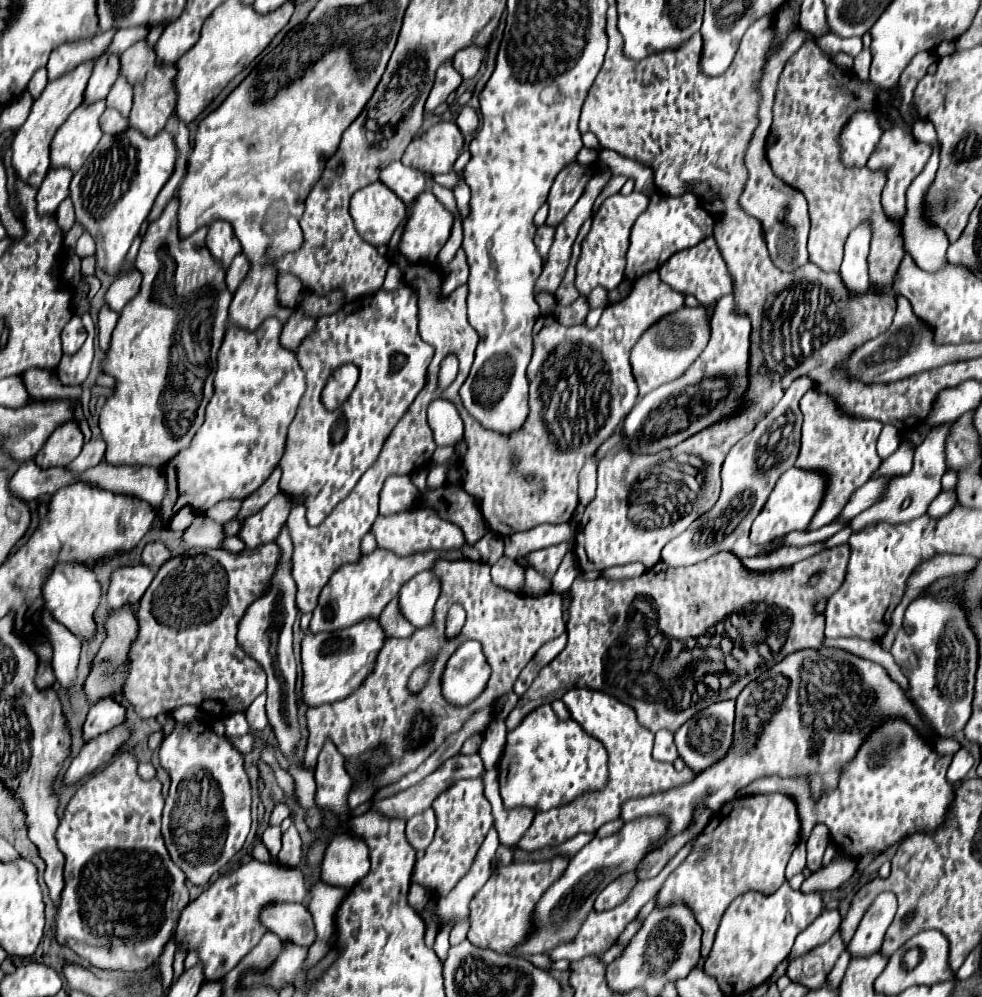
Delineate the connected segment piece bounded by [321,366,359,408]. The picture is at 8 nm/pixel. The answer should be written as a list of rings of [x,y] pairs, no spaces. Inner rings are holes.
[[[341,366],[339,374],[335,374],[335,378],[331,378],[331,382],[325,386],[323,390],[323,404],[327,408],[335,408],[339,402],[343,402],[343,398],[347,394],[351,394],[355,382],[357,382],[359,370],[355,370],[355,366]]]

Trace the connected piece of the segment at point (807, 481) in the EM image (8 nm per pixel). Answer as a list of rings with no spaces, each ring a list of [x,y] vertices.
[[[789,468],[787,472],[781,474],[777,480],[769,500],[765,502],[763,510],[755,518],[749,538],[754,544],[765,544],[771,542],[779,536],[785,536],[793,530],[805,530],[807,522],[811,522],[817,506],[820,506],[825,492],[826,478],[819,472],[808,470],[795,470]]]

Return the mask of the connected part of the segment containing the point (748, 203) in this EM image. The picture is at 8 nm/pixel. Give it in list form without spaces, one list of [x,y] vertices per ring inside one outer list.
[[[795,28],[777,48],[775,52],[769,56],[767,60],[767,70],[763,70],[763,106],[759,106],[759,126],[751,138],[751,146],[747,150],[747,170],[749,170],[749,180],[745,186],[745,192],[741,196],[741,208],[749,214],[755,216],[761,226],[763,226],[763,236],[771,254],[773,264],[779,270],[795,270],[799,266],[803,266],[805,262],[809,262],[809,254],[807,254],[807,234],[809,234],[809,214],[807,214],[807,200],[805,196],[787,186],[783,180],[779,180],[771,166],[769,160],[765,156],[765,144],[767,144],[767,134],[769,134],[769,126],[773,120],[773,100],[775,100],[775,92],[777,92],[777,82],[781,76],[781,70],[785,66],[785,62],[789,60],[789,56],[793,56],[803,42],[807,40],[807,34],[801,28]]]

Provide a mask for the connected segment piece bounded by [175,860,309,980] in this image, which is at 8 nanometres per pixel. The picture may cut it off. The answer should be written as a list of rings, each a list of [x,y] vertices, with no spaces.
[[[251,860],[235,872],[219,876],[197,900],[181,914],[175,940],[185,948],[199,948],[207,980],[221,980],[231,972],[263,938],[267,928],[261,924],[261,910],[281,902],[307,902],[303,872],[281,862],[263,864]]]

